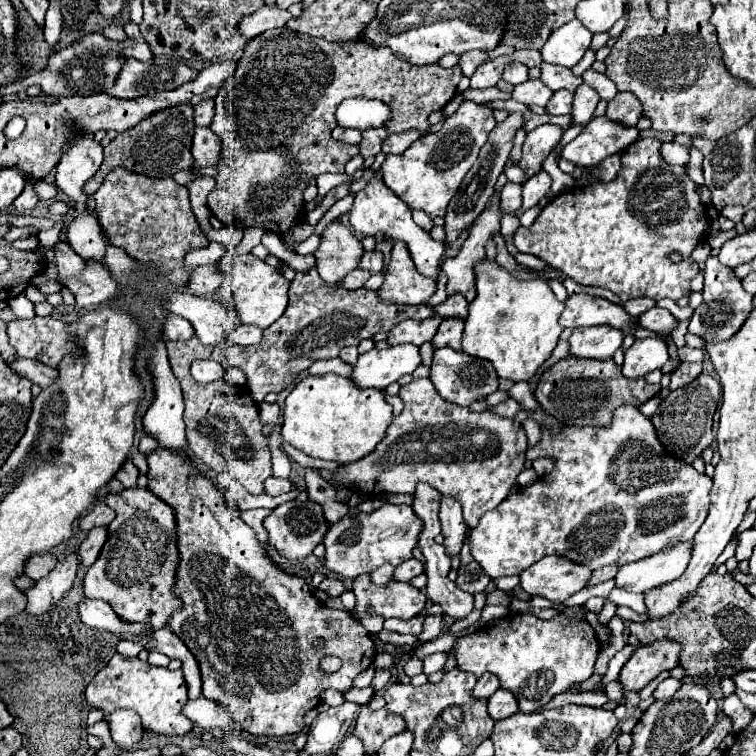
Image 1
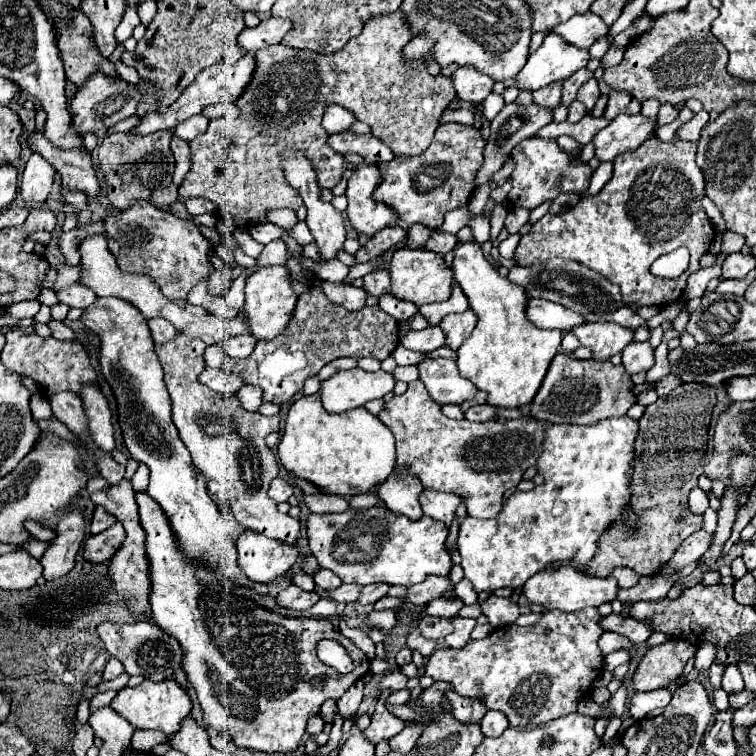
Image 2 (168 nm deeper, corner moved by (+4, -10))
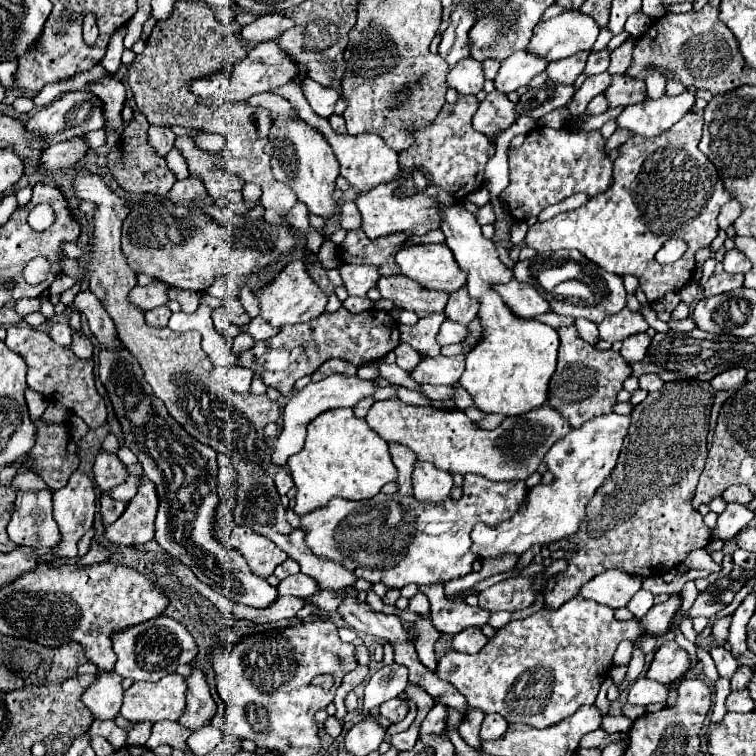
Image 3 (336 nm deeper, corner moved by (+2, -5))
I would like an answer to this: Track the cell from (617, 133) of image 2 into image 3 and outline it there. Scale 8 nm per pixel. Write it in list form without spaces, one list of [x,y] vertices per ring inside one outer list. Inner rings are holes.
[[[682,92],[678,96],[662,96],[658,100],[646,98],[640,104],[626,106],[626,110],[618,116],[618,126],[652,138],[674,126],[684,114],[692,110],[694,102],[696,96],[690,92]]]

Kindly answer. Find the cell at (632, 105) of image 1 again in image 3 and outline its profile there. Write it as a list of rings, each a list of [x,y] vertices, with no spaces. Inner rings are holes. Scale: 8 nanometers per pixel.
[[[618,74],[612,78],[612,84],[604,94],[610,102],[610,108],[630,106],[630,104],[638,104],[646,98],[646,84],[638,78]]]

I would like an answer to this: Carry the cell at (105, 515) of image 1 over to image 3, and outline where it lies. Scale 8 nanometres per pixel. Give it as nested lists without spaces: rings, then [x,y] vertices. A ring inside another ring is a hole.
[[[102,496],[100,500],[100,510],[102,510],[102,520],[104,524],[112,524],[118,520],[118,516],[122,516],[126,508],[126,502],[118,502],[118,500],[112,500],[110,496]]]

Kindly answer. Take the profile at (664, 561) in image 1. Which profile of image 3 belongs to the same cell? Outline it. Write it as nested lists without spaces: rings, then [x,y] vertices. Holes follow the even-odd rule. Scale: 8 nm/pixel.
[[[728,504],[728,508],[718,518],[718,528],[712,532],[712,538],[730,540],[734,538],[742,528],[746,528],[754,518],[754,512],[740,504]]]

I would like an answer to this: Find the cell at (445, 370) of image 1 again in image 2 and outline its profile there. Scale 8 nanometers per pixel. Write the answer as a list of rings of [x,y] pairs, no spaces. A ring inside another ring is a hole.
[[[426,359],[418,365],[418,369],[420,381],[438,405],[462,405],[464,401],[472,401],[478,393],[478,387],[458,373],[454,359]]]

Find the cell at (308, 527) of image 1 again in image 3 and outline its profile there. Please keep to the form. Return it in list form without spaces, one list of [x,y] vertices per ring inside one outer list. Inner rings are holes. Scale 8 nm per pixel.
[[[236,526],[226,538],[226,546],[230,546],[230,550],[238,550],[246,558],[250,570],[262,578],[270,576],[274,568],[288,558],[286,552],[274,546],[274,542],[258,536],[246,526]]]

